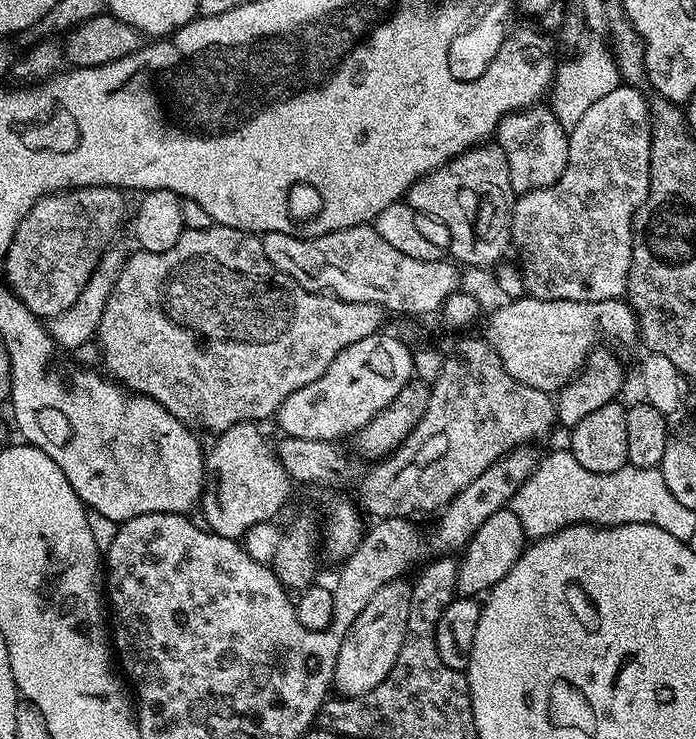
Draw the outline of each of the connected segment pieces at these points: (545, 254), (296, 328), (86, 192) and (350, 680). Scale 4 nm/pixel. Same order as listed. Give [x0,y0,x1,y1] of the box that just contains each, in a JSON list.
[[511,86,652,302],[95,224,386,434],[2,186,124,318],[332,578,411,697]]

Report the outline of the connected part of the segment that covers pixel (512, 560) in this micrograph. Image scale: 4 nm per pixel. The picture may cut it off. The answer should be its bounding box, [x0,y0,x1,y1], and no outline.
[456,507,526,597]

